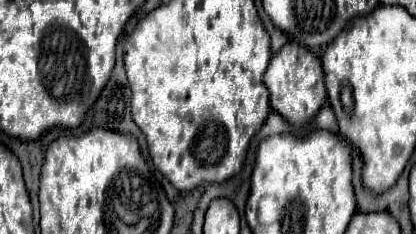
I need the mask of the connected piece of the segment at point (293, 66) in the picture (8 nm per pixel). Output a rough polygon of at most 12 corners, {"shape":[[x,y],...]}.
{"shape":[[286,43],[264,73],[270,105],[306,125],[326,103],[320,59]]}

